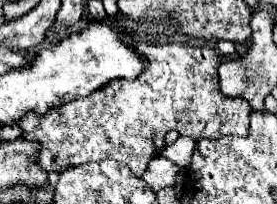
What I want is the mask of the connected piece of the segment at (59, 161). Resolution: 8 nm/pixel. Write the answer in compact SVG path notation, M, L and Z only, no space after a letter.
M139 41L137 51L149 61L137 79L111 81L91 97L69 101L43 117L35 117L35 113L23 117L19 127L25 131L25 139L41 143L39 163L45 171L61 173L69 165L107 158L126 163L141 177L153 155L165 147L167 131L175 130L195 141L247 133L249 105L239 97L223 97L219 91L219 55L215 49Z

